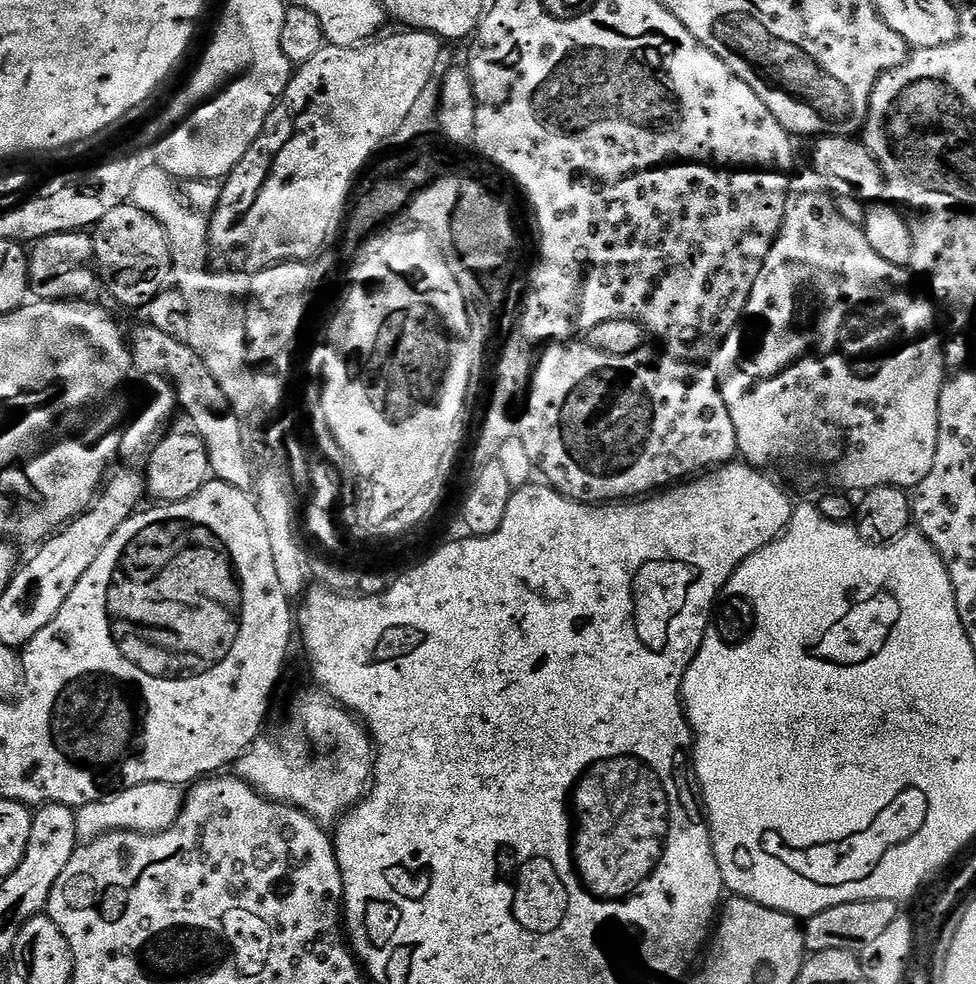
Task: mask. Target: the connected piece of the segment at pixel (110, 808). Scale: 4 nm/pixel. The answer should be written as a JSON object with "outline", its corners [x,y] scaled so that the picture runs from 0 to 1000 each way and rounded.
{"outline":[[[147,797],[132,799],[115,809],[106,809],[100,815],[92,815],[88,819],[77,822],[78,848],[83,855],[91,856],[99,850],[107,850],[111,846],[169,846],[173,839],[184,830],[186,820],[186,805],[179,797]]]}

